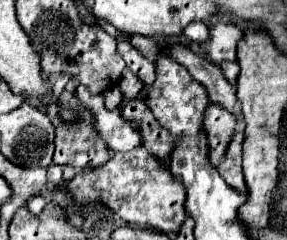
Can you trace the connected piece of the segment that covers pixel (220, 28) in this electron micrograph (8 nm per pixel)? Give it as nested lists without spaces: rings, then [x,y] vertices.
[[[226,17],[214,21],[210,27],[210,41],[204,45],[206,55],[218,65],[220,61],[236,61],[236,45],[242,31]]]

